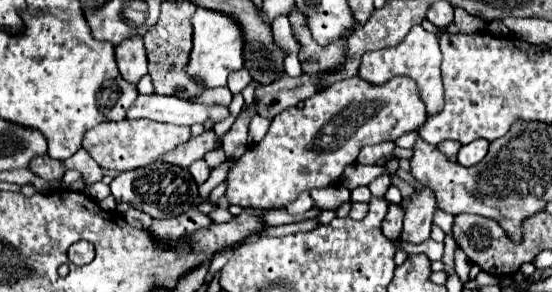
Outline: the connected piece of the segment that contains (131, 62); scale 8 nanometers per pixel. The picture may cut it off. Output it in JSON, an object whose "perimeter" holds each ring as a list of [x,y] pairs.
{"perimeter":[[[142,36],[122,40],[116,46],[116,62],[122,78],[138,84],[138,80],[146,74],[146,50]]]}

